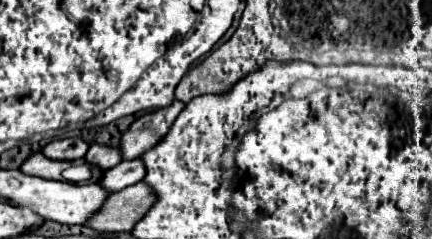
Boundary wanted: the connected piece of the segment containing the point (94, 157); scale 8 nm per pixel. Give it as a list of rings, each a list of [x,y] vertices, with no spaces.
[[[91,145],[83,159],[85,159],[85,163],[95,165],[105,171],[109,167],[115,167],[121,161],[121,155],[119,155],[119,149],[105,147],[105,145]]]

